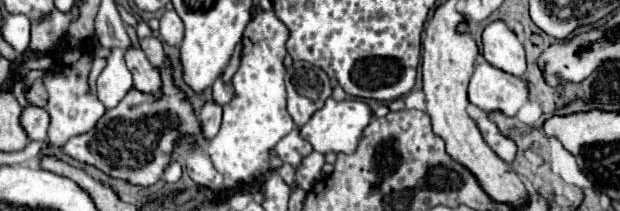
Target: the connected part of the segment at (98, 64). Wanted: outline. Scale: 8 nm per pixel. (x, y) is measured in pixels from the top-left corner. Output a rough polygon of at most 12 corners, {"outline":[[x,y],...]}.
{"outline":[[105,58],[93,62],[88,77],[90,92],[96,93],[96,80],[105,66]]}

